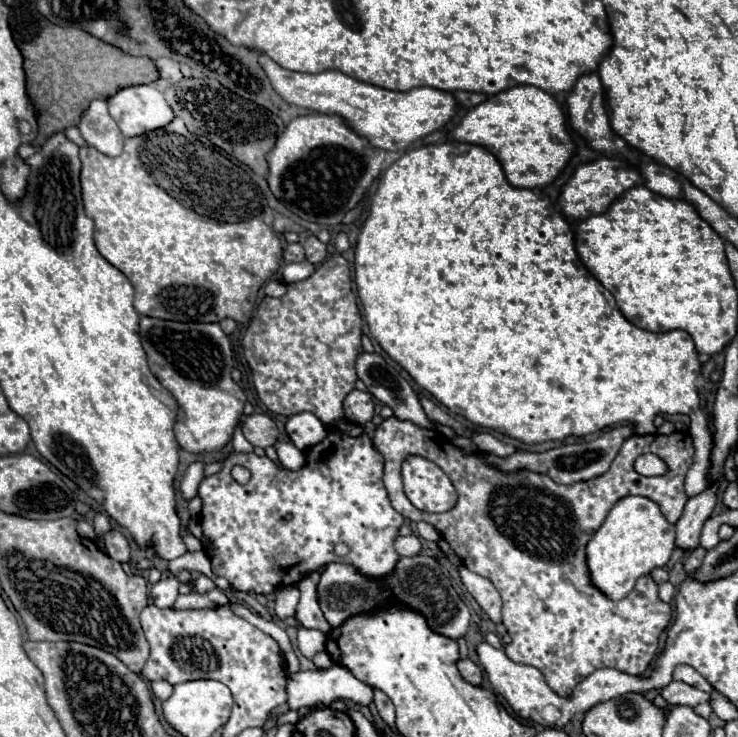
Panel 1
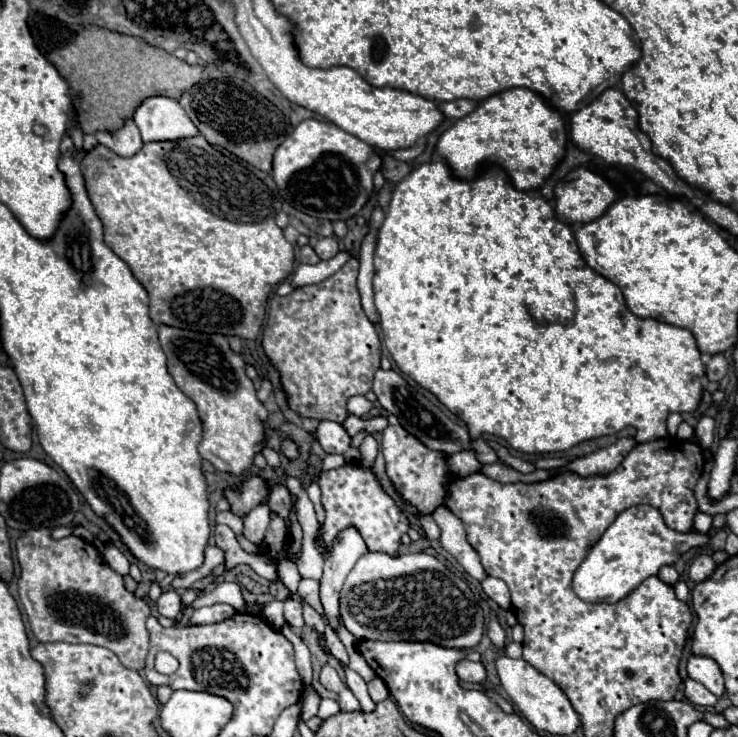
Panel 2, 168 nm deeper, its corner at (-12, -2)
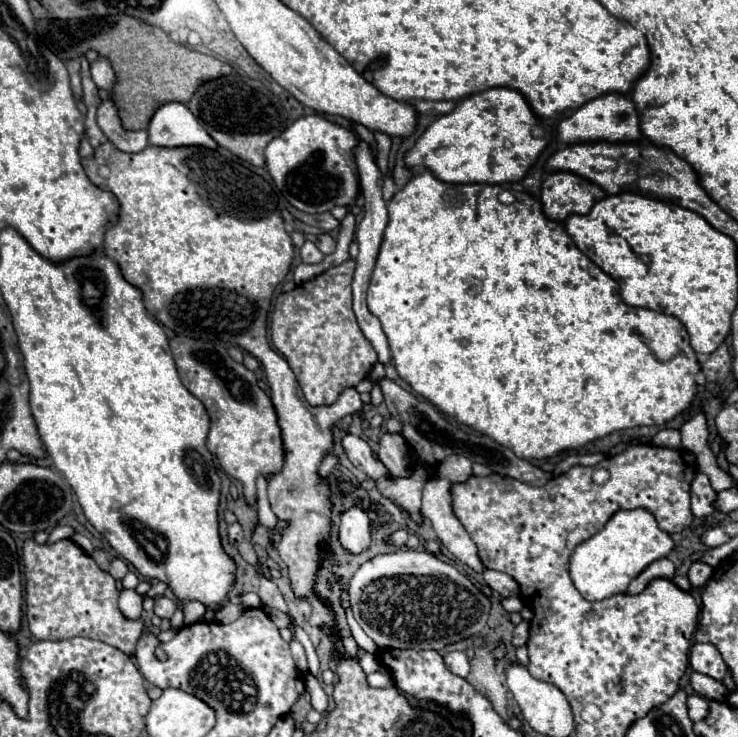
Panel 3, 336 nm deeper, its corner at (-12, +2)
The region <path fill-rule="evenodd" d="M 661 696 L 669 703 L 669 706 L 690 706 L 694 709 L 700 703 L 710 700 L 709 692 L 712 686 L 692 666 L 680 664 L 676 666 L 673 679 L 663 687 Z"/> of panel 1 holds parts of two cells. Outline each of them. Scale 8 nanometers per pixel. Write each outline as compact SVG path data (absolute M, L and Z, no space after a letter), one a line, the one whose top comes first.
M686 664L676 666L673 673L673 680L685 682L686 684L699 688L706 693L712 692L713 690L711 684L709 684L709 682L698 673L698 671L694 670L692 666L688 666Z
M673 679L663 689L661 696L666 699L670 707L681 705L690 706L690 708L694 709L698 704L706 703L710 700L709 693Z

